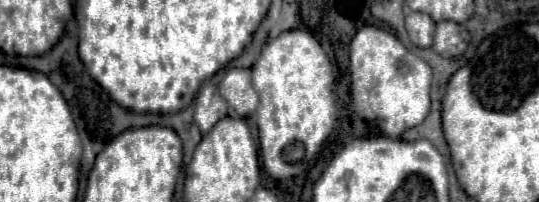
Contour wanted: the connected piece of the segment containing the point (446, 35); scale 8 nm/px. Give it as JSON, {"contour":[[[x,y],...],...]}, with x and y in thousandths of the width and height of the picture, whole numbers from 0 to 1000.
{"contour":[[[813,109],[805,168],[805,248],[820,277],[853,277],[868,238],[872,168],[865,129],[846,109]]]}

